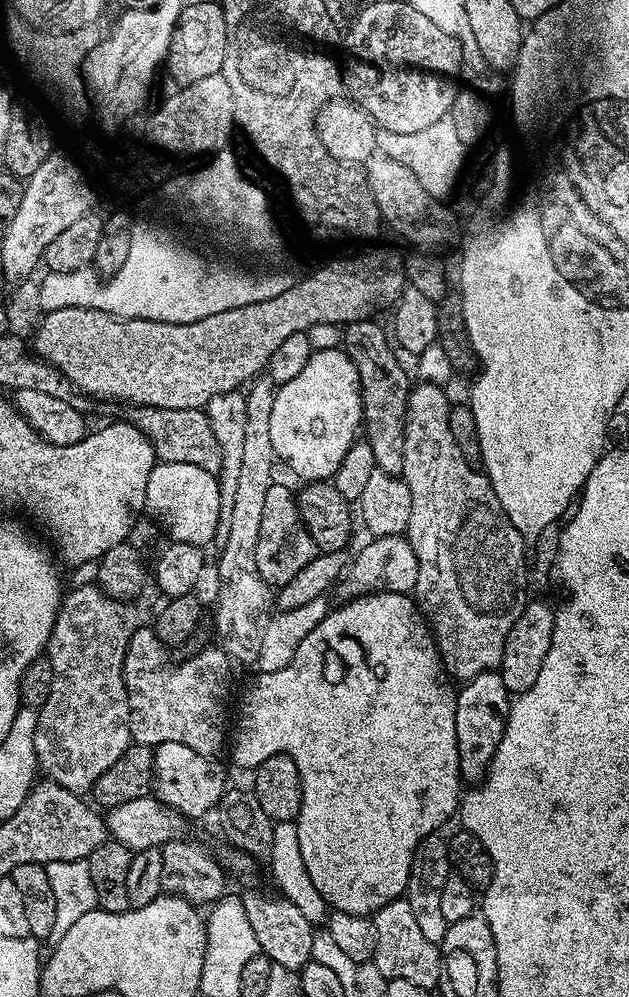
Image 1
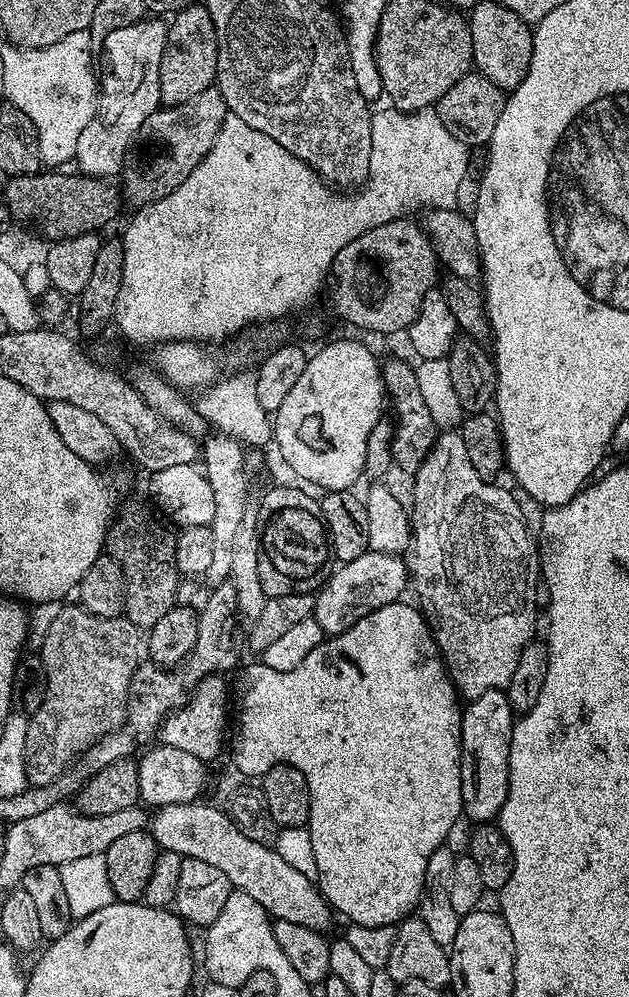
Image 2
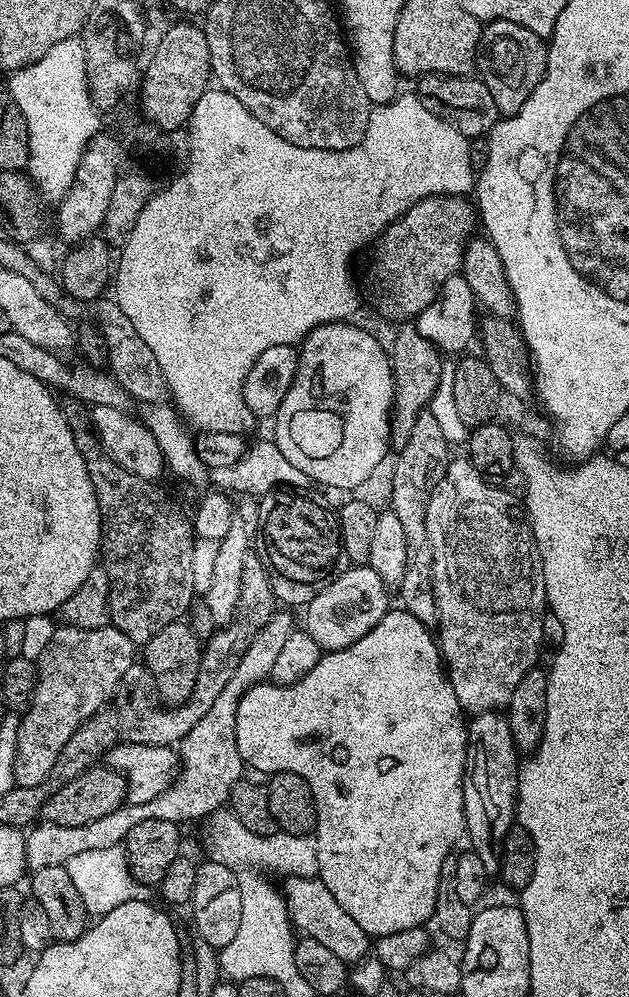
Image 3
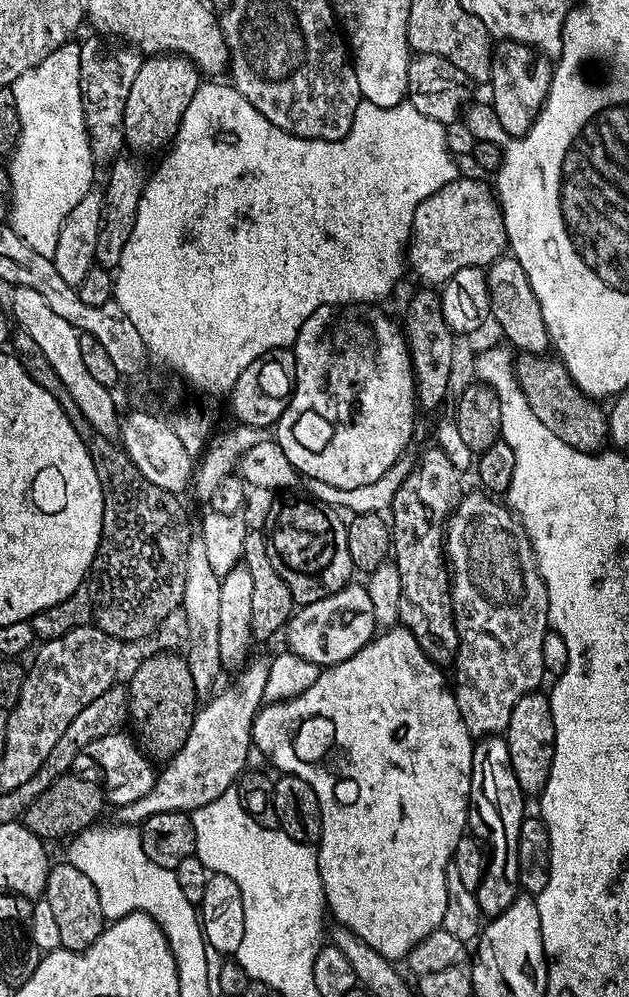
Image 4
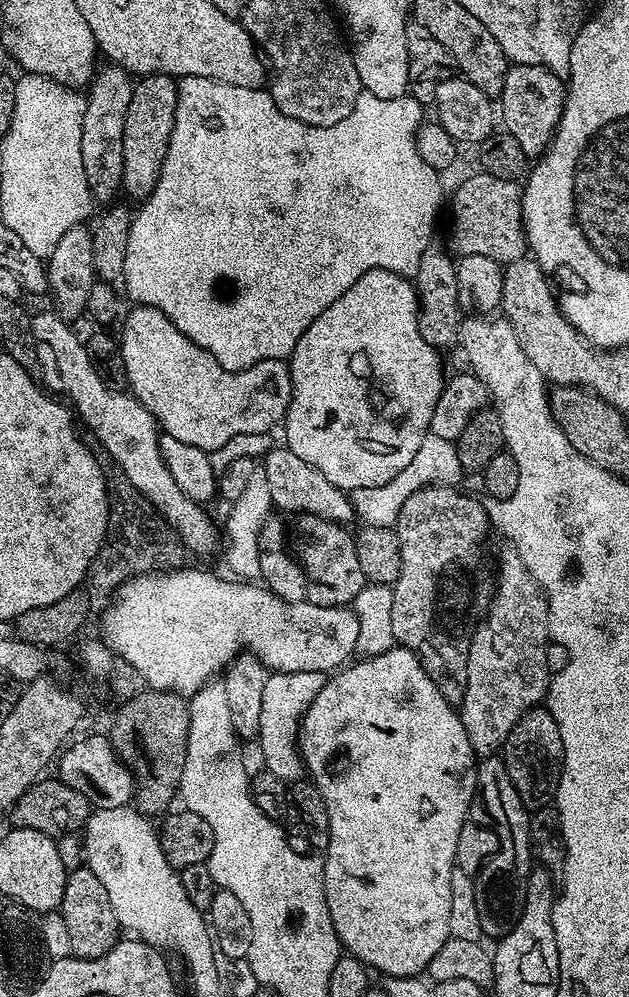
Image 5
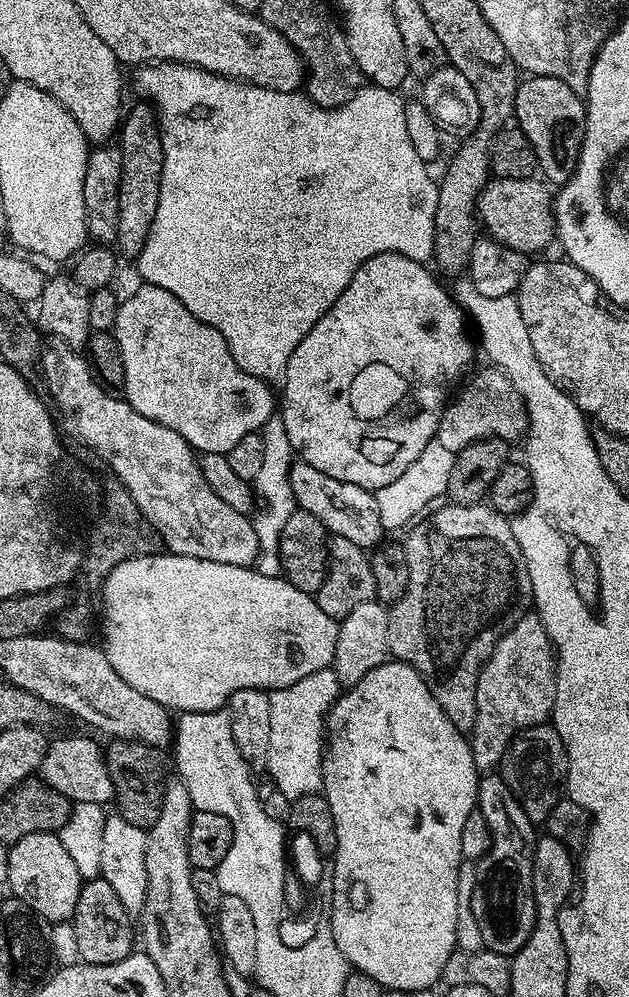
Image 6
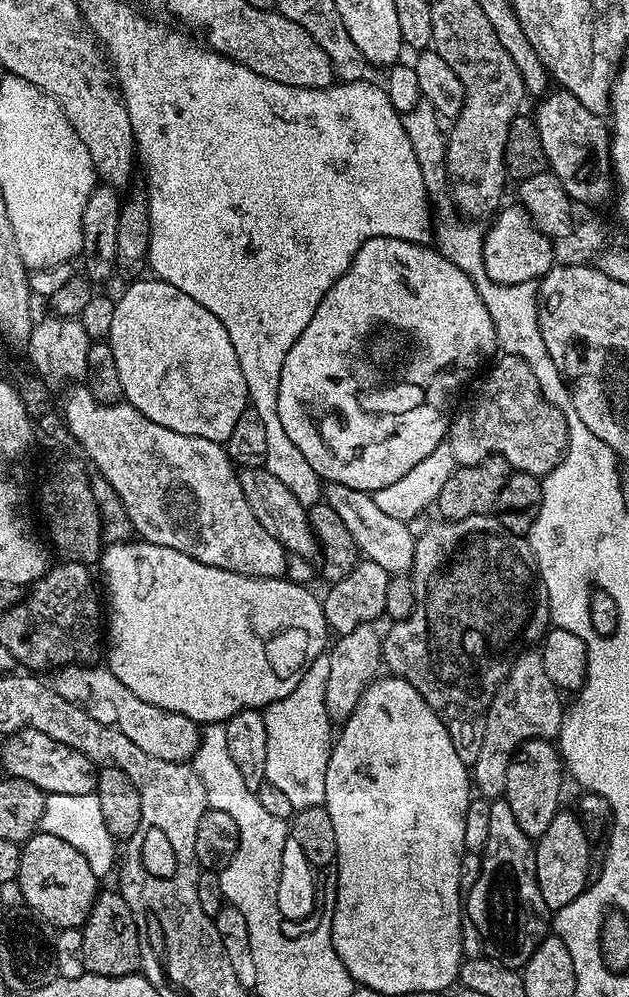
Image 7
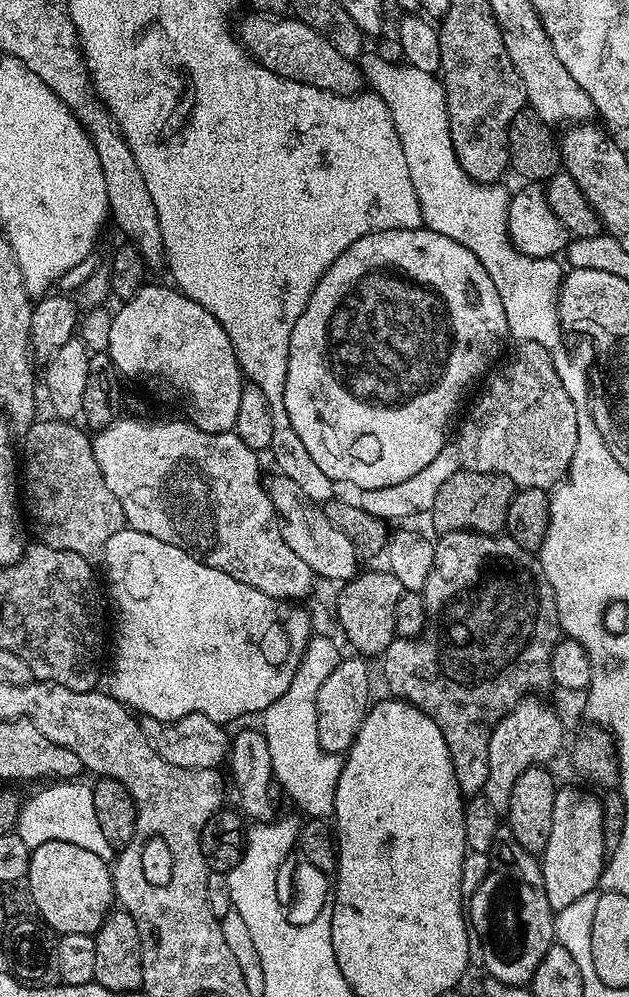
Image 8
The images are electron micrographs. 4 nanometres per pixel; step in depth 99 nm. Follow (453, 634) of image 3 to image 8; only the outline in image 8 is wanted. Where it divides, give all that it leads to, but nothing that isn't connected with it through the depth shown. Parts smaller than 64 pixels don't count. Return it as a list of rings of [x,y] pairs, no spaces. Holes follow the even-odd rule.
[[[540,698],[519,700],[503,718],[494,726],[490,734],[490,750],[488,751],[488,773],[486,786],[482,793],[494,806],[498,814],[508,811],[510,793],[514,791],[514,782],[522,778],[527,768],[547,765],[560,752],[564,744],[564,724],[560,716]]]

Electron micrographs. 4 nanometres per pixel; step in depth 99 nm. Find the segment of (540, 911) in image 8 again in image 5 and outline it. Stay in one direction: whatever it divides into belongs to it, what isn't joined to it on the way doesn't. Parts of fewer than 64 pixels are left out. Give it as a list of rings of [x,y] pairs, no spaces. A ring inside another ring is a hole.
[[[499,755],[485,756],[476,765],[476,793],[472,799],[471,819],[492,828],[498,834],[498,850],[475,877],[478,922],[482,922],[484,936],[505,936],[518,922],[524,909],[528,875],[534,867],[534,837],[530,831],[529,809],[525,808],[503,759]]]

